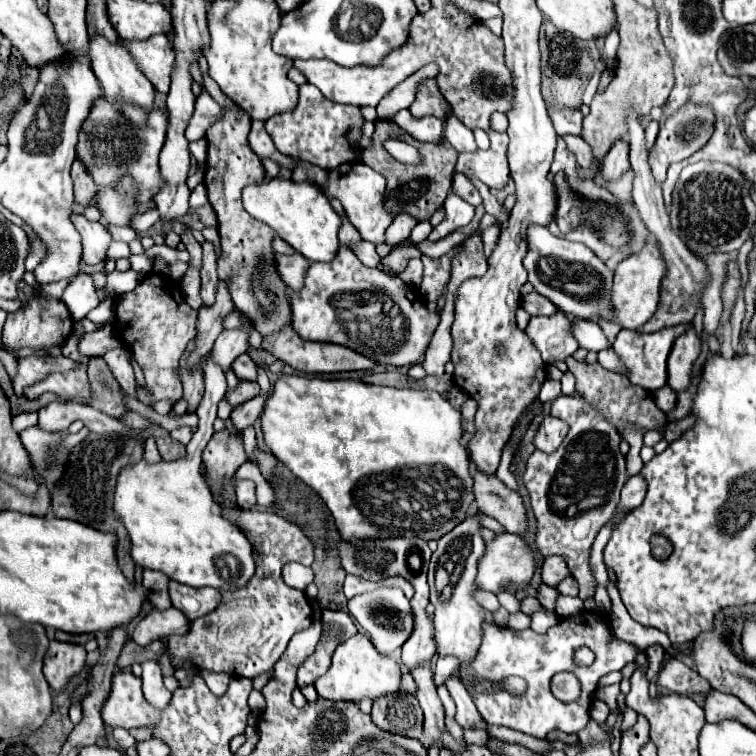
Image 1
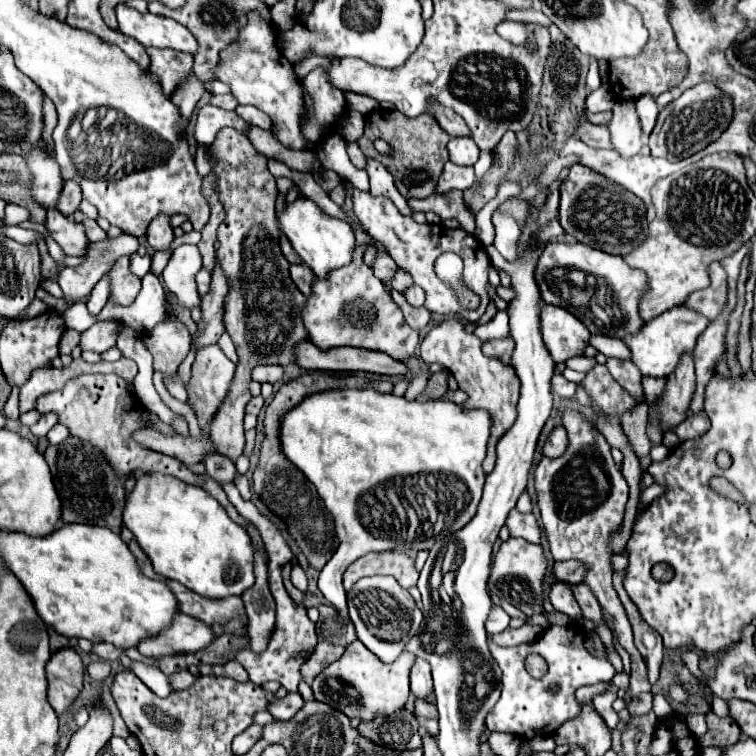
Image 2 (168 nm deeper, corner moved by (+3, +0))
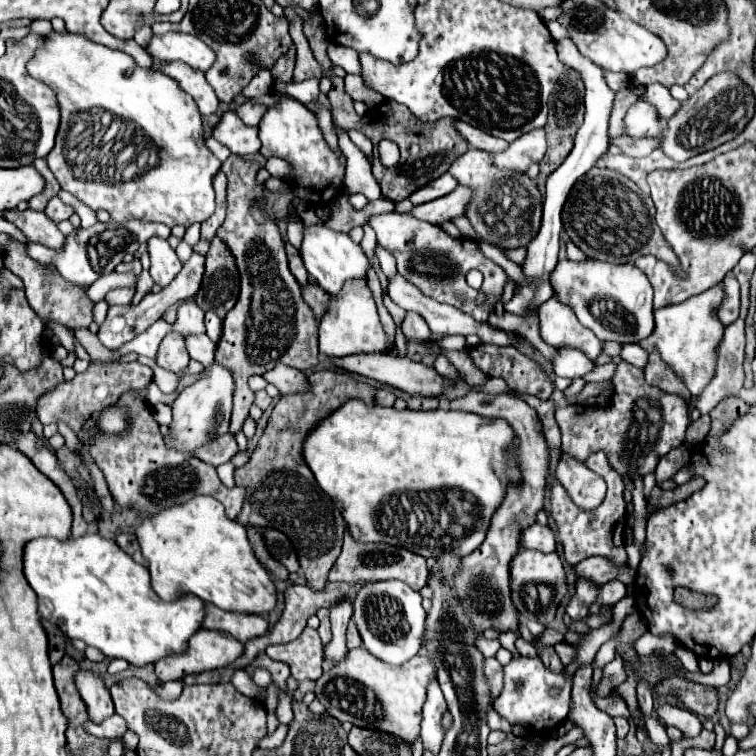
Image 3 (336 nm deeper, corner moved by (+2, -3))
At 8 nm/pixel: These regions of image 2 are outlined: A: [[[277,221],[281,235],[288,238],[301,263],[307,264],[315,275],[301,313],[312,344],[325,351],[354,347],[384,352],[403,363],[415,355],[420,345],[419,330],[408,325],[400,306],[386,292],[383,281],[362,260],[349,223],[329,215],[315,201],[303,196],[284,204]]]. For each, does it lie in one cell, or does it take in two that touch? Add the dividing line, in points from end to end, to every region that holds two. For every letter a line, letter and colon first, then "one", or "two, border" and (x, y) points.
A: two, border (355, 248), (351, 253), (351, 259), (347, 263), (331, 270), (323, 278), (315, 277)

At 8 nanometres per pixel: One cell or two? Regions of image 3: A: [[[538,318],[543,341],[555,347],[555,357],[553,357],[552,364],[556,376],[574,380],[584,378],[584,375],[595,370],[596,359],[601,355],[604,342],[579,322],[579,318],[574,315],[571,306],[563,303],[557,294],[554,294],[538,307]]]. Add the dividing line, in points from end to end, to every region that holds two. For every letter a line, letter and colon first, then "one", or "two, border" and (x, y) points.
A: two, border (555, 348), (574, 346), (595, 361)

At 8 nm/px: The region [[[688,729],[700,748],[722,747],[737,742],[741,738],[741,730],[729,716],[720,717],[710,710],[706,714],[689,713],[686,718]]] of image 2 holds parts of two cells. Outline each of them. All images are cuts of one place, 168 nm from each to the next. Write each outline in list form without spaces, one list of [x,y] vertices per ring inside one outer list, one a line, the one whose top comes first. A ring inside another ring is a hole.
[[[710,710],[705,714],[708,732],[704,733],[697,743],[700,748],[714,746],[722,747],[737,742],[741,738],[741,730],[729,716],[720,717]]]
[[[689,713],[686,723],[688,723],[688,729],[692,735],[697,739],[700,739],[701,736],[704,736],[704,733],[708,732],[707,719],[704,713]]]

